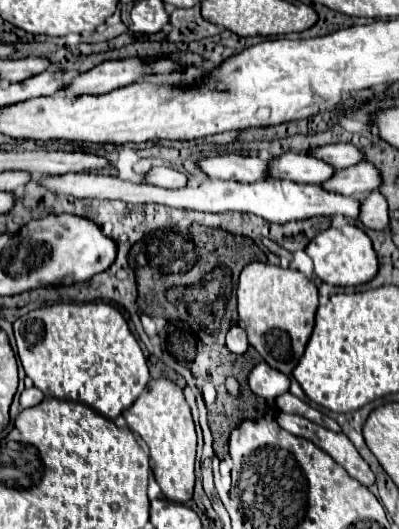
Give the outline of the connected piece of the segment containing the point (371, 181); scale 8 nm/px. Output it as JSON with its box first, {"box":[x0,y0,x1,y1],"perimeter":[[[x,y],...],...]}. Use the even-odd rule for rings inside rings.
{"box":[322,164,382,198],"perimeter":[[[356,164],[356,168],[336,170],[334,180],[330,184],[322,184],[322,188],[330,188],[332,192],[342,192],[344,196],[358,196],[364,198],[370,192],[378,190],[382,184],[380,170],[372,164]]]}

